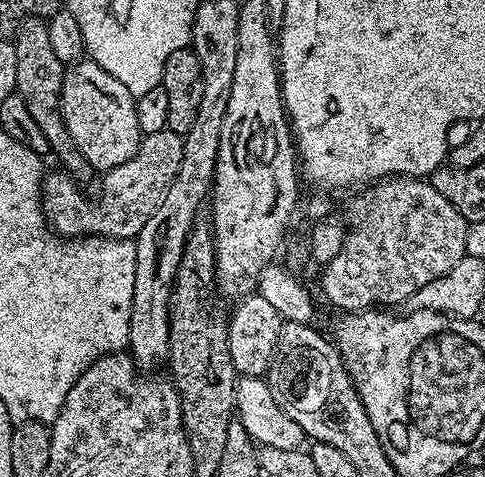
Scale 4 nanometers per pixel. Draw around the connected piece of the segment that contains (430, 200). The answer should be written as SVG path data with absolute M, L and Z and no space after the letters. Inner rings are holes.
M425 178L380 179L354 194L358 193L346 203L344 223L348 230L342 240L340 253L336 253L336 257L332 257L332 261L321 268L322 291L327 301L334 307L340 307L338 309L341 312L369 311L390 305L386 303L405 304L412 293L444 277L444 273L448 273L448 269L452 269L452 265L456 265L456 261L467 254L466 219L452 209L452 201L448 201L448 197L440 197L440 193L436 193L436 189Z

